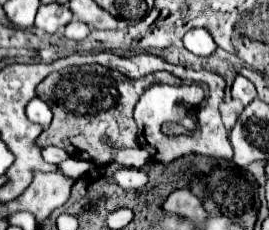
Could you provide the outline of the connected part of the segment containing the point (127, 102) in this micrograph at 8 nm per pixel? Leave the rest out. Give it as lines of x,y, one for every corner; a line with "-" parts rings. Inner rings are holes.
82,65
82,67
66,67
62,71
50,73
38,87
36,95
44,99
50,109
54,111
54,119
50,127
42,131
38,137
38,145
58,145
64,151
68,151
70,157
78,159
104,159
106,149
100,143
100,137
106,135
112,139
114,145
120,147
138,147
136,139
136,123
132,119
132,109
138,103
142,91
146,91
154,83
170,83
170,85
182,85
184,81
166,73
150,73
140,79
128,79
120,71
102,67
102,65

